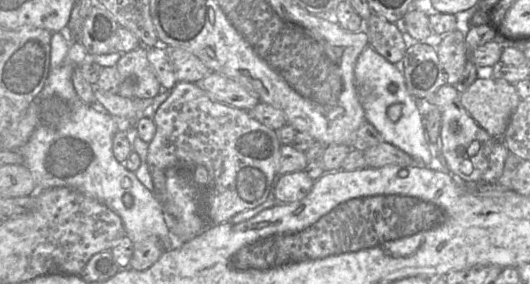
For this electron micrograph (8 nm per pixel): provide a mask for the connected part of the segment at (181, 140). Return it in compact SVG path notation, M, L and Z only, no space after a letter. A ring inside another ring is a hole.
M177 82L176 85L170 90L168 98L156 111L153 122L155 124L156 131L154 137L148 144L147 165L154 185L153 193L163 206L166 193L166 171L170 168L190 170L197 165L204 166L208 171L206 188L203 189L203 206L213 225L228 223L229 220L236 214L253 209L267 199L271 183L277 173L281 145L276 137L275 131L251 118L246 110L213 101L196 83Z

